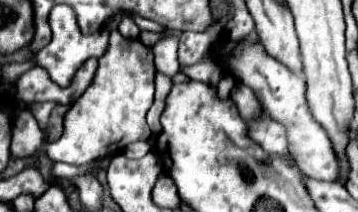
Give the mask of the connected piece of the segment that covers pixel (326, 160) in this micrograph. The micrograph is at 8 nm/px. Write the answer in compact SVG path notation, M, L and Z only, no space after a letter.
M242 40L240 46L234 50L234 58L230 62L230 68L234 76L254 90L256 98L264 106L266 114L284 124L288 130L288 148L298 158L300 168L314 180L330 180L338 182L338 176L342 174L342 166L338 166L338 154L334 154L334 146L330 138L326 138L326 130L310 118L310 110L306 106L306 80L300 74L294 74L282 66L282 62L274 60L266 54L262 44L258 40Z

